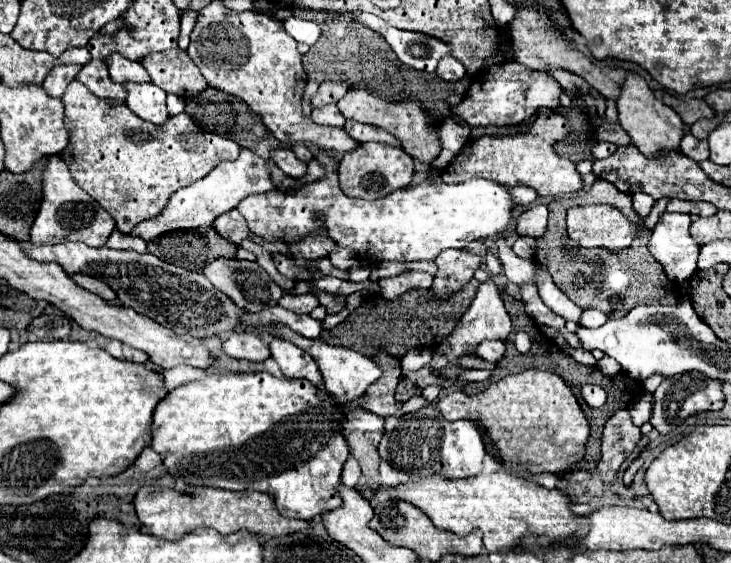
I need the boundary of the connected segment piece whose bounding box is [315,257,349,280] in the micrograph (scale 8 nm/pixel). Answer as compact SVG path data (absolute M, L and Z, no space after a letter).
M328 257L319 259L319 262L317 262L315 266L317 266L317 270L319 270L318 279L326 276L335 276L335 278L341 278L341 280L349 280L349 272L335 268Z

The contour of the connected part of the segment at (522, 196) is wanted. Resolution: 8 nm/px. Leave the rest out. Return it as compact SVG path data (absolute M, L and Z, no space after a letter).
M517 186L517 188L511 188L511 198L513 198L513 204L515 206L523 206L523 204L533 204L535 202L535 198L537 198L537 194L531 190L531 188L527 188L527 186Z

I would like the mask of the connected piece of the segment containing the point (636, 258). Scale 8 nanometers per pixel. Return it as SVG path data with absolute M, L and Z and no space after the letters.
M597 180L585 196L551 202L549 228L541 238L537 238L535 260L551 272L553 282L559 286L559 290L565 292L579 308L597 308L605 312L607 318L621 318L639 304L677 304L681 300L679 284L667 278L661 264L657 264L647 248L651 230L641 230L635 242L621 252L609 252L605 248L581 248L573 240L563 236L567 208L581 204L609 204L619 208L631 222L637 224L641 220L633 210L631 196L625 196L625 192L617 192L617 188L613 188L613 184L605 180Z

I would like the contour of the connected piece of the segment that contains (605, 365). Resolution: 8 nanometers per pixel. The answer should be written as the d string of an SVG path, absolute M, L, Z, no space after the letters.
M603 356L603 358L597 362L597 368L599 368L605 376L615 376L615 374L621 370L621 366L619 366L613 358L609 358L609 356Z

